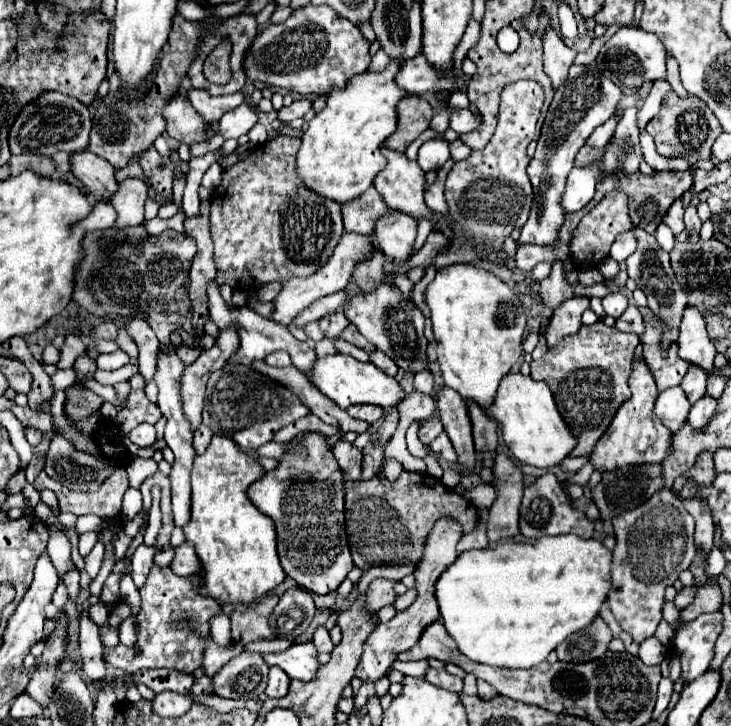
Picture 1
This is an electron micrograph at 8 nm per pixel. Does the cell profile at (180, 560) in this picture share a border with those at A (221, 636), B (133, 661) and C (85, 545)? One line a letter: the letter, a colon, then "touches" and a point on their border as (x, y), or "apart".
A: apart
B: touches (182, 575)
C: apart

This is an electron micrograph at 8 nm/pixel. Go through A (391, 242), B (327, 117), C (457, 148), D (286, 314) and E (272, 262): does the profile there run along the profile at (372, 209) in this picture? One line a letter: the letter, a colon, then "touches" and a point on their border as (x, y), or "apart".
A: touches (377, 219)
B: touches (357, 195)
C: apart
D: touches (355, 233)
E: touches (342, 218)

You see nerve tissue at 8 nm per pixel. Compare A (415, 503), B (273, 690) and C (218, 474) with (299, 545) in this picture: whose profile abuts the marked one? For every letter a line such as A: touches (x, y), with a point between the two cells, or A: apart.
A: touches (345, 527)
B: apart
C: touches (270, 517)

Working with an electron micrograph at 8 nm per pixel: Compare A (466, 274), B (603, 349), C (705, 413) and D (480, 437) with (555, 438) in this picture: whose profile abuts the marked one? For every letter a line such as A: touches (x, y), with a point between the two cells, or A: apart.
A: touches (497, 390)
B: touches (557, 410)
C: apart
D: touches (491, 417)

